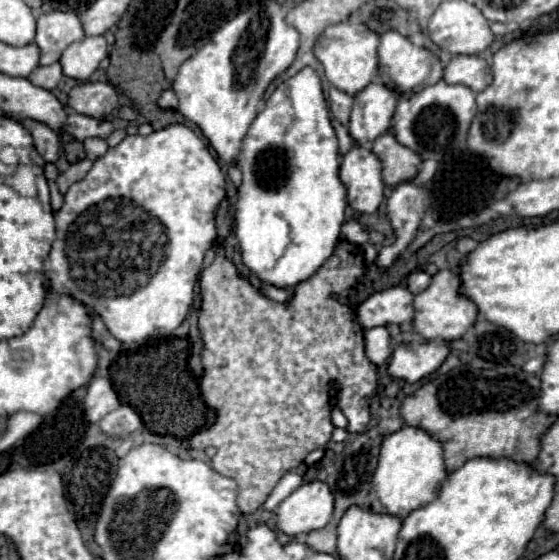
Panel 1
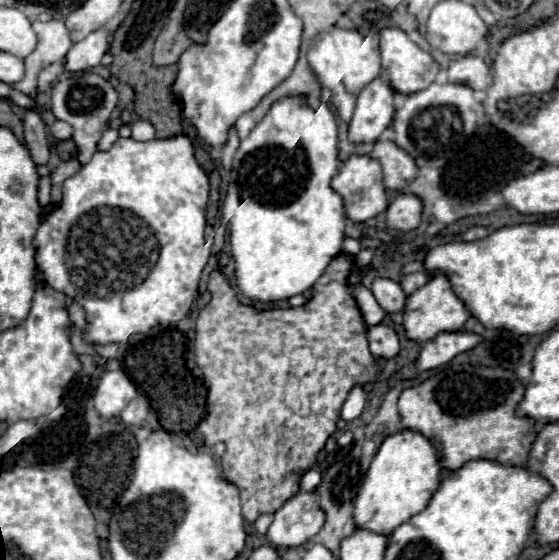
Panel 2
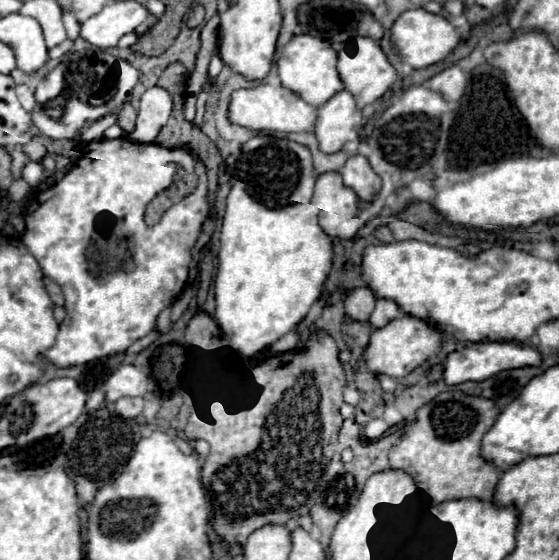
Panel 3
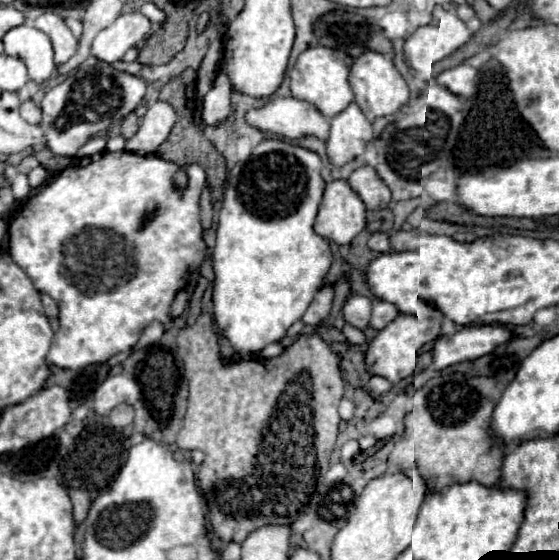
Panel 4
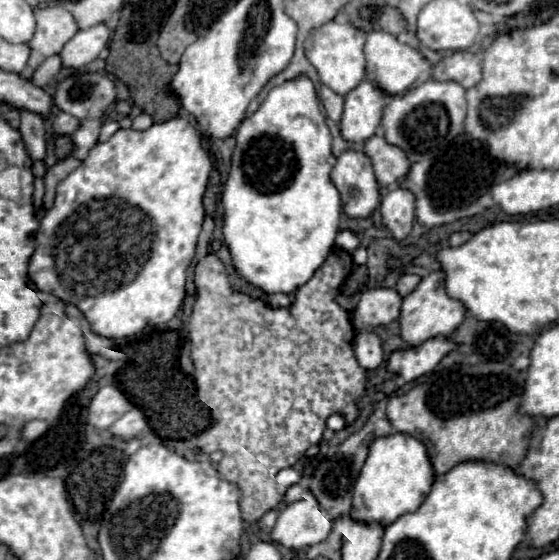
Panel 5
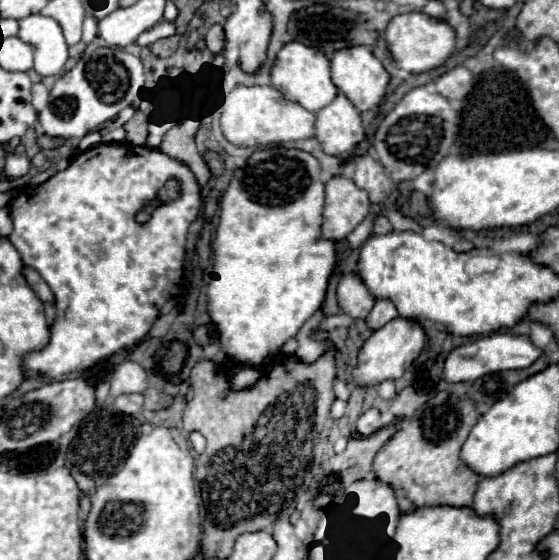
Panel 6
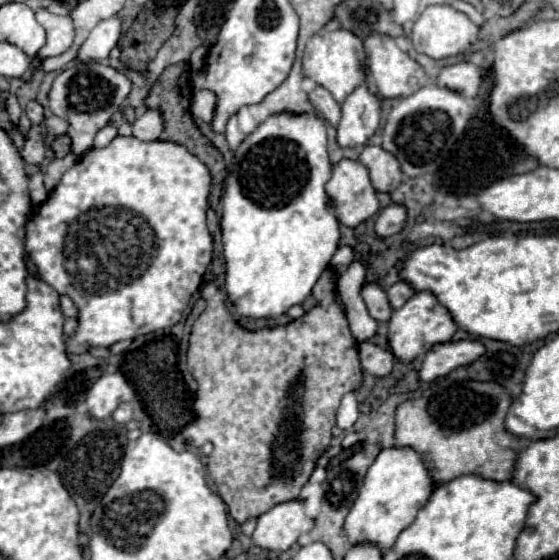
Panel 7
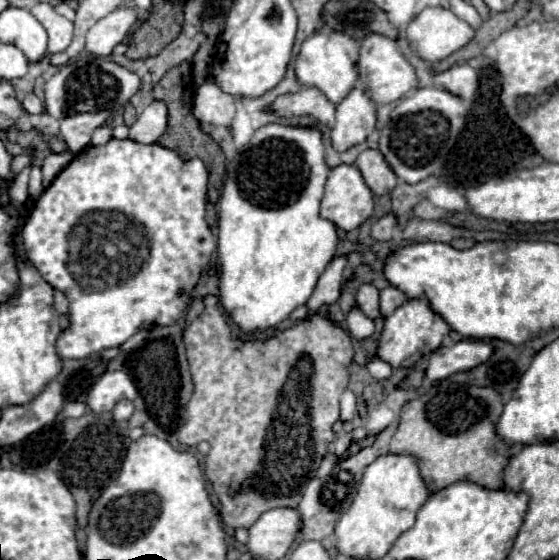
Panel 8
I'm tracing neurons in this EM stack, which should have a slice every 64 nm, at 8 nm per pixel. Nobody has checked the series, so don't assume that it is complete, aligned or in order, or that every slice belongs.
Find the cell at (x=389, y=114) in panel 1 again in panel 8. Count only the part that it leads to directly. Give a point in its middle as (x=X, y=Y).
(x=357, y=115)

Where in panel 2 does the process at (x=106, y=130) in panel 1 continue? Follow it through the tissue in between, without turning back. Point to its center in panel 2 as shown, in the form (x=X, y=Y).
(x=62, y=131)

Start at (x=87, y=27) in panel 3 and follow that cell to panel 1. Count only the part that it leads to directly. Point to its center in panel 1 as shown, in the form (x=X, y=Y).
(x=78, y=61)

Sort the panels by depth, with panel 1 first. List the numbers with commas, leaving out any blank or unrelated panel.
1, 5, 2, 7, 8, 4, 3, 6

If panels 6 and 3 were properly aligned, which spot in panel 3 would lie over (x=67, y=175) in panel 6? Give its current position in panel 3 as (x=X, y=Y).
(x=74, y=178)

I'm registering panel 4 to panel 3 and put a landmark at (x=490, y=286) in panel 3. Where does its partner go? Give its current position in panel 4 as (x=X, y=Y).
(x=486, y=273)

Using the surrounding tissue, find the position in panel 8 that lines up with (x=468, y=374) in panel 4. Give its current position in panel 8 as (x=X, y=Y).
(x=466, y=389)

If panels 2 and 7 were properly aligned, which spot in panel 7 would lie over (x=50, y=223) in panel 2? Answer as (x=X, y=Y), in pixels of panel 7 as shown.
(x=46, y=223)

